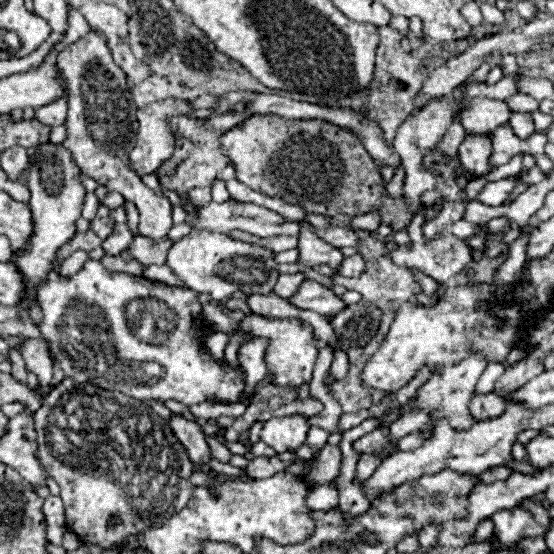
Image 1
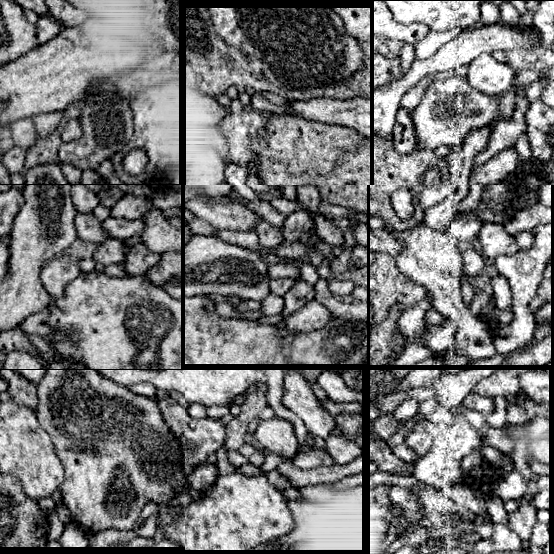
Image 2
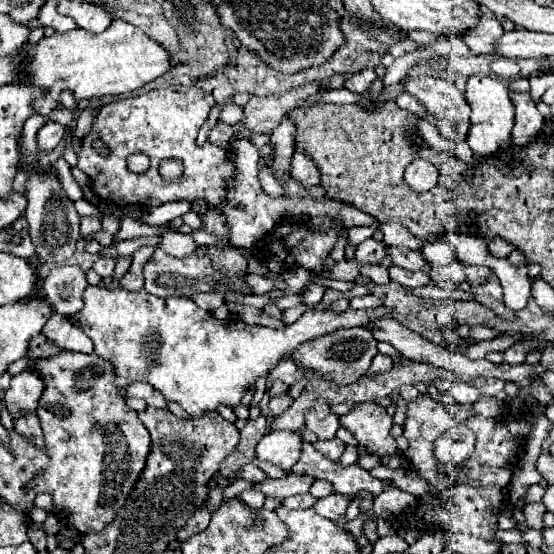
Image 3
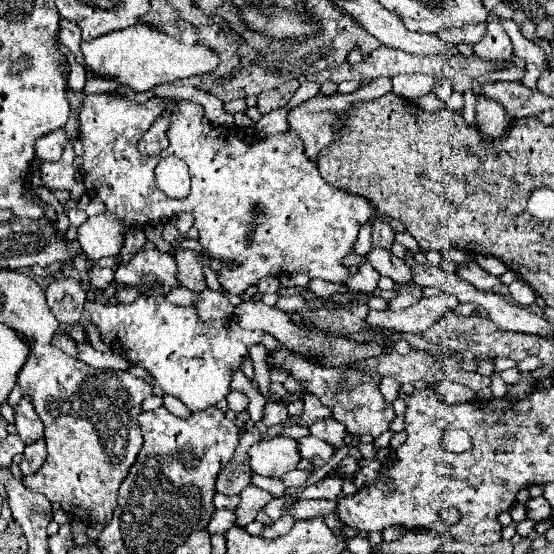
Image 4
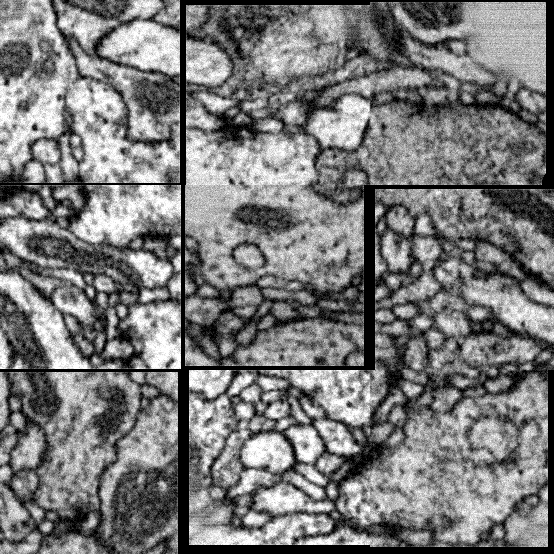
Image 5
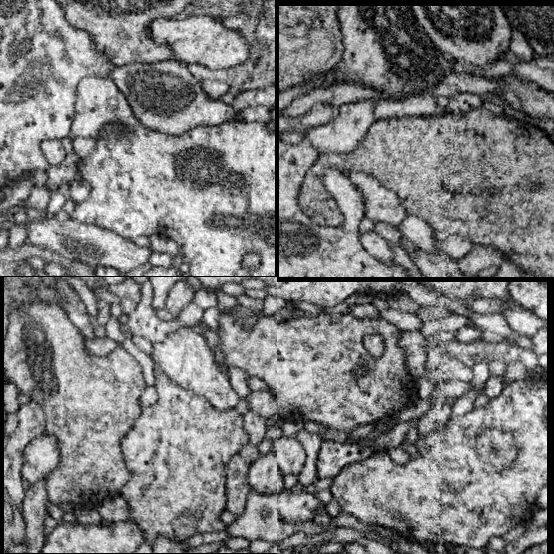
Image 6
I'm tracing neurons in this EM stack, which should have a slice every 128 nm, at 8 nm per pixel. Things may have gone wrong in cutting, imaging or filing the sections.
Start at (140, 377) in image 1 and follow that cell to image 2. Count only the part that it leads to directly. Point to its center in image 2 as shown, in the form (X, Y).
(133, 335)

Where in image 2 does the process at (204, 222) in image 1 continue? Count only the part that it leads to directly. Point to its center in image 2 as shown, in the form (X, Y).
(270, 238)

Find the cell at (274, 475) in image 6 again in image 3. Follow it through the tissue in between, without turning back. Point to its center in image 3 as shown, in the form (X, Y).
(280, 448)

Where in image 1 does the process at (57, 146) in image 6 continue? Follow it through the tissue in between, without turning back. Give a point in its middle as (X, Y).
(54, 115)

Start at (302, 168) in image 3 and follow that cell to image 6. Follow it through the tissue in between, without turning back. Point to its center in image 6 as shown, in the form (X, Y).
(346, 133)

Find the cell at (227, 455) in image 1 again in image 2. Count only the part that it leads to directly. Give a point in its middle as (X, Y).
(225, 467)

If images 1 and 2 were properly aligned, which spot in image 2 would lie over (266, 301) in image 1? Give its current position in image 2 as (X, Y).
(266, 296)

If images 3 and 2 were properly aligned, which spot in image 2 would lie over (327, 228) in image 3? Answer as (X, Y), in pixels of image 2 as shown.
(330, 220)

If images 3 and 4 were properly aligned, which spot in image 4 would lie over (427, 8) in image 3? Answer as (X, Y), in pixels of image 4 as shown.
(428, 2)

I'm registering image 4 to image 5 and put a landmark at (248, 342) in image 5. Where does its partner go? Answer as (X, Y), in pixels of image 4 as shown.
(251, 344)

